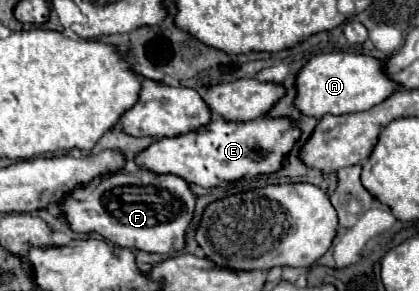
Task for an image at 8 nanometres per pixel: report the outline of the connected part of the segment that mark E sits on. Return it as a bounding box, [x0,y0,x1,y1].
[136,116,302,188]

